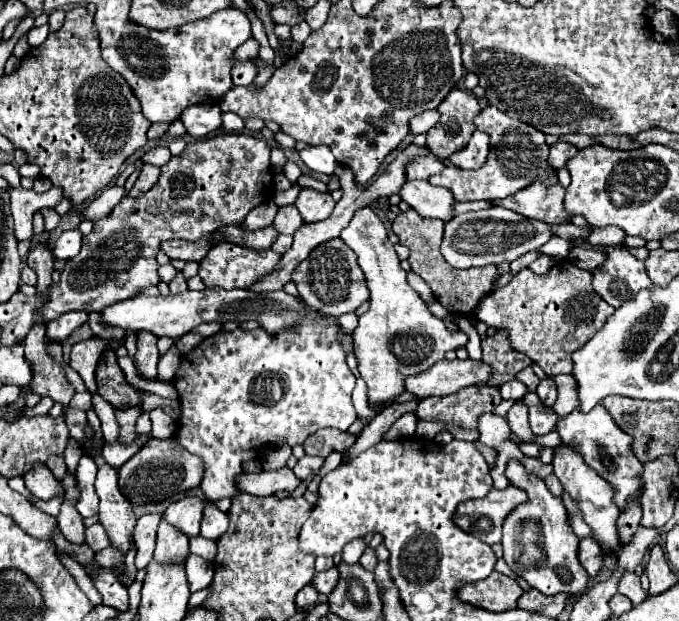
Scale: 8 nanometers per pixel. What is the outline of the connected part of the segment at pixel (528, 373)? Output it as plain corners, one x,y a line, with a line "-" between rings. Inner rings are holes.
525,368
525,370
521,370
517,376
515,376
517,380
521,380
527,388
529,388
529,392
535,392
535,388
537,388
537,384
539,384
539,378
535,376
535,372
531,370
531,368

